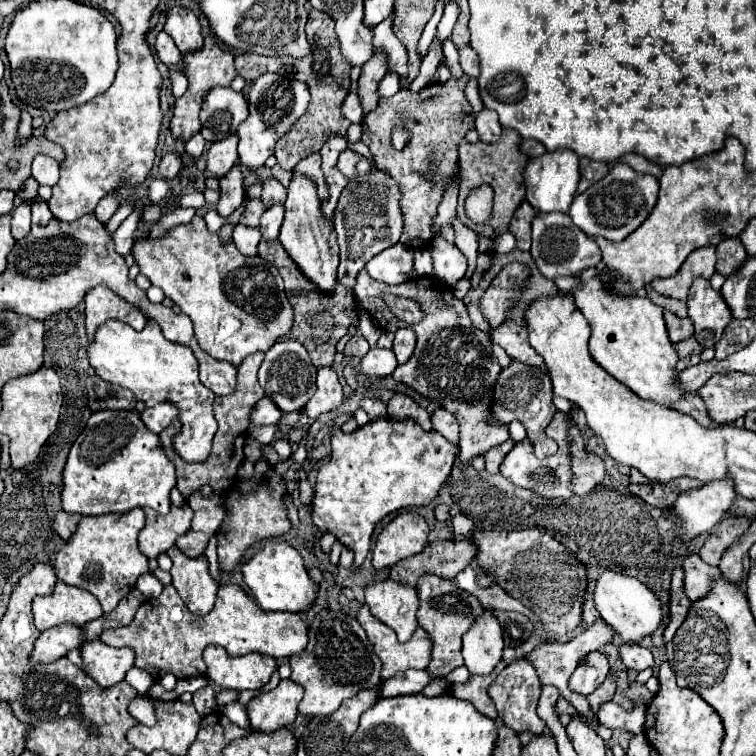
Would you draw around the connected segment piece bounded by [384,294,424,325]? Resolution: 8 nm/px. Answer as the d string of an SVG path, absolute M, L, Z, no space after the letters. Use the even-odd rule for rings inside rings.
M389 294L384 296L384 301L390 307L390 311L398 319L406 321L408 325L416 325L416 321L424 317L424 311L420 311L420 307L416 305L416 301L412 301L412 299L396 297L396 295Z

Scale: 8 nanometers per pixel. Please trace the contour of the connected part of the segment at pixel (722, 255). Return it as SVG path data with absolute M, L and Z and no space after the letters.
M734 237L716 245L716 257L718 257L716 273L720 273L722 277L728 277L730 273L736 271L736 267L742 265L742 261L746 261L748 253L744 245L738 241L738 237Z

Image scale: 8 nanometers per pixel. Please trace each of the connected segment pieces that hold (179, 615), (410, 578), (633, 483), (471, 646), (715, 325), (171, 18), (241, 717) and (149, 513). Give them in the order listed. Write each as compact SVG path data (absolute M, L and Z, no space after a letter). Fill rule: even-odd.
M234 583L220 585L216 605L204 617L194 617L192 613L188 613L176 589L168 585L164 587L160 597L148 599L140 605L130 627L106 629L98 639L110 647L134 649L134 667L148 671L154 681L160 681L164 673L172 673L178 679L206 675L202 653L208 645L222 645L232 657L258 651L274 659L284 659L300 653L300 649L304 651L304 645L308 641L306 623L300 619L298 613L264 611Z
M434 539L424 551L402 559L398 565L390 569L390 579L416 585L422 573L434 573L438 577L454 579L460 571L464 571L476 559L476 545L472 539Z
M638 469L630 471L630 491L634 495L638 495L642 501L646 501L652 507L672 507L676 497L682 491L688 489L698 489L702 487L700 481L696 479L688 479L688 477L680 477L680 479L672 479L668 483L660 483L660 481L648 481Z
M494 609L482 611L474 625L462 637L464 665L474 675L490 675L502 659L502 627Z
M696 279L688 293L688 317L694 325L694 337L702 347L714 347L722 331L732 321L730 309L722 295L706 279Z
M174 7L166 17L164 31L168 31L168 35L174 39L180 53L196 51L202 45L200 19L190 9Z
M230 703L230 705L226 705L226 707L224 707L224 715L226 715L232 723L236 723L238 727L242 727L242 729L246 729L246 731L252 729L252 727L248 725L248 713L246 713L246 707L244 707L242 703Z
M188 505L170 509L168 515L158 515L152 509L144 509L146 525L140 531L138 545L146 557L158 557L162 551L168 551L180 535L190 529L194 511Z

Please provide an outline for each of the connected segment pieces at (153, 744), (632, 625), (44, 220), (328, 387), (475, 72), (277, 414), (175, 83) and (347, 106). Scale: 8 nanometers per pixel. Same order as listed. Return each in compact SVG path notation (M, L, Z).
M160 701L156 703L156 725L154 727L146 727L146 725L134 725L126 739L128 743L134 747L134 749L140 749L144 751L146 755L156 751L156 749L164 749L172 755L186 755L188 747L192 745L192 741L196 739L196 733L198 733L198 725L202 721L202 717L198 715L198 711L194 709L192 703L182 703L182 701Z
M604 569L600 579L596 581L594 603L600 617L606 621L606 625L614 629L614 633L622 639L622 643L640 643L642 639L650 637L662 623L660 599L638 579L626 577L612 569Z
M44 201L32 203L32 223L48 225L50 219L52 219L52 213L50 213L50 209L48 209L48 205Z
M330 367L318 369L316 387L318 387L318 391L306 405L306 415L312 419L316 419L322 413L338 409L344 401L344 391L342 391L342 385L340 385L334 369L330 369Z
M466 45L466 47L460 49L460 65L462 65L462 69L464 69L464 73L468 77L478 77L480 75L478 55L476 55L476 51L470 45Z
M262 397L254 409L252 409L252 417L250 421L254 425L276 425L282 417L282 411L278 409L278 405L274 401L270 401L270 397Z
M169 69L169 76L172 82L172 91L175 98L181 97L188 88L187 77L176 71L176 69Z
M350 91L348 97L344 99L342 113L344 113L344 117L346 117L350 123L362 123L362 105L360 105L360 101L358 101L356 91Z

